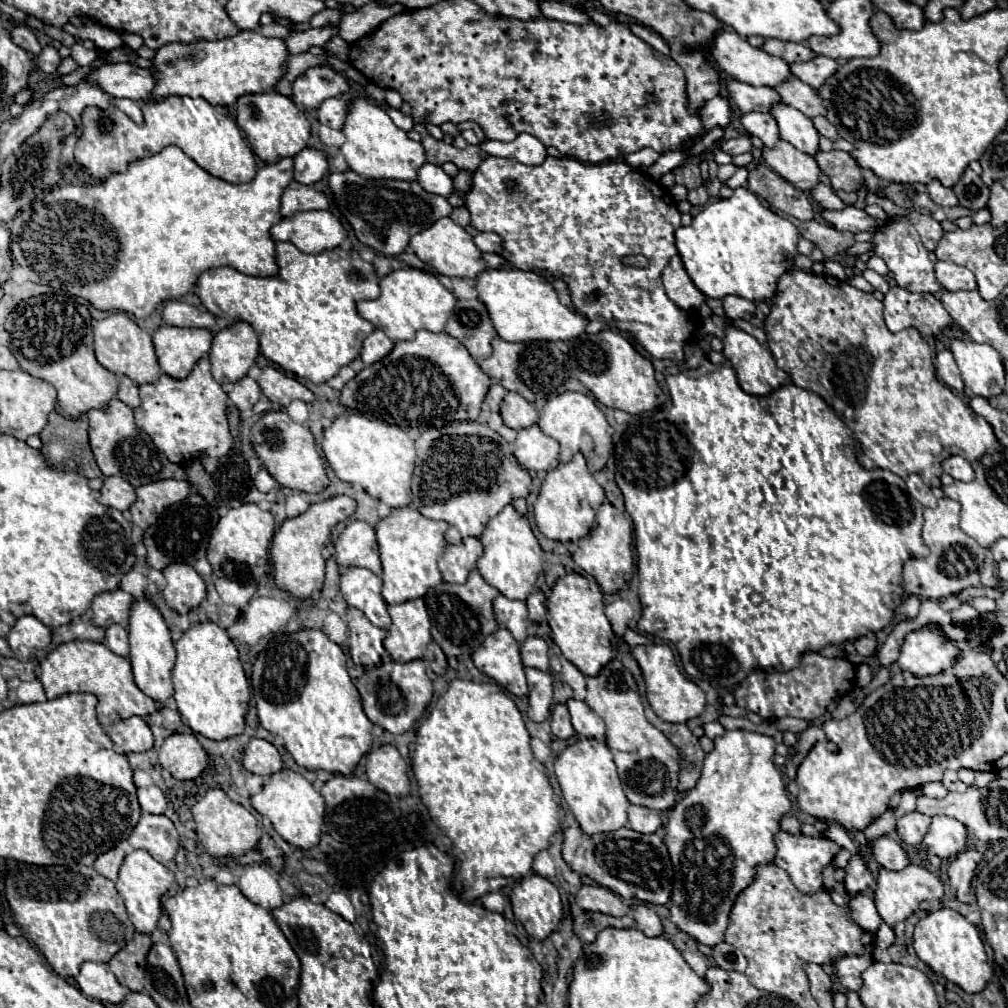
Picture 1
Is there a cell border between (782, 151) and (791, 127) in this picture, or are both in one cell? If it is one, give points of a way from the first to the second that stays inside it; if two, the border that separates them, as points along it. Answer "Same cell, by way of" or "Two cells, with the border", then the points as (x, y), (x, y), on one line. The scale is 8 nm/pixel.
Two cells, with the border (779, 138), (785, 139), (801, 152), (815, 156)

